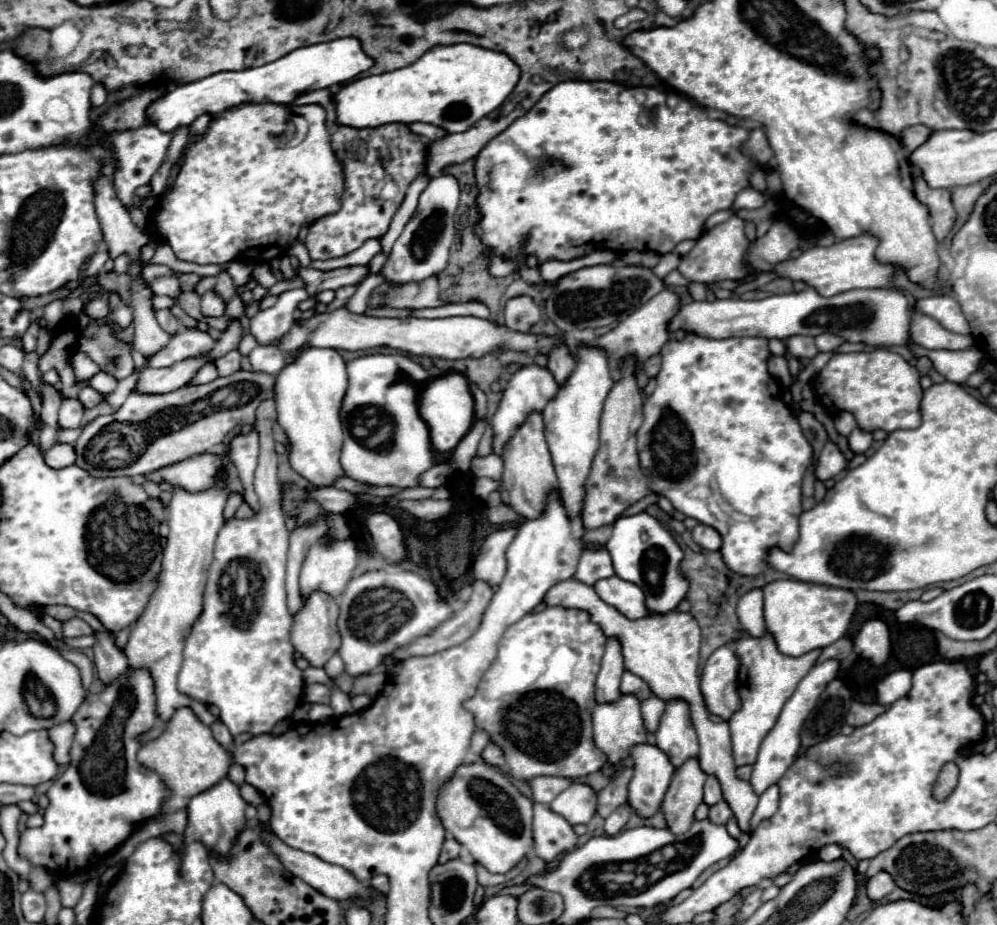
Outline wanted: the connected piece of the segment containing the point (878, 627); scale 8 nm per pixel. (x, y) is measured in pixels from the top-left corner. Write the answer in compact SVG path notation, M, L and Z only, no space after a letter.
M881 620L865 622L853 639L853 649L857 656L875 666L885 664L889 658L889 648L889 628Z

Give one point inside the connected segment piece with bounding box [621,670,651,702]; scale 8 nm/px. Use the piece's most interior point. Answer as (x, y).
(629, 683)

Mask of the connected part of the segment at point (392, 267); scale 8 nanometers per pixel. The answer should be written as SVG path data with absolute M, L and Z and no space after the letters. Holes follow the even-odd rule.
M435 176L429 180L425 192L419 196L417 212L413 212L409 224L397 238L393 250L387 256L385 266L381 268L381 276L387 284L401 286L401 284L421 284L421 280L427 278L439 278L445 270L449 248L453 244L455 236L455 210L459 204L459 184L453 176ZM417 232L417 244L413 242L413 236Z

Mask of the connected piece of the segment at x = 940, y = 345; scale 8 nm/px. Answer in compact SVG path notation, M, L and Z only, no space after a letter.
M919 312L911 314L909 336L915 344L919 344L927 350L963 350L965 344L973 344L971 336L955 334L955 332L943 328L931 316L925 316Z

